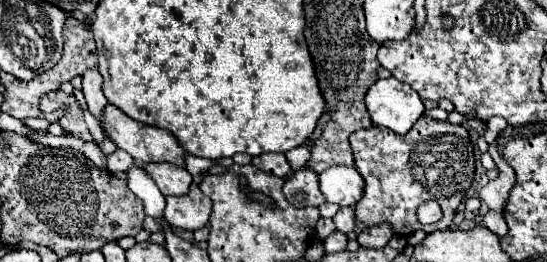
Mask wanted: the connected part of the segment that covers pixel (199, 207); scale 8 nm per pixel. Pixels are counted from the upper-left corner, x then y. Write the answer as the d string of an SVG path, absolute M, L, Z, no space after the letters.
M196 184L190 186L190 192L186 196L170 196L166 198L166 220L172 228L182 230L198 230L208 224L212 212L210 198L206 198Z

